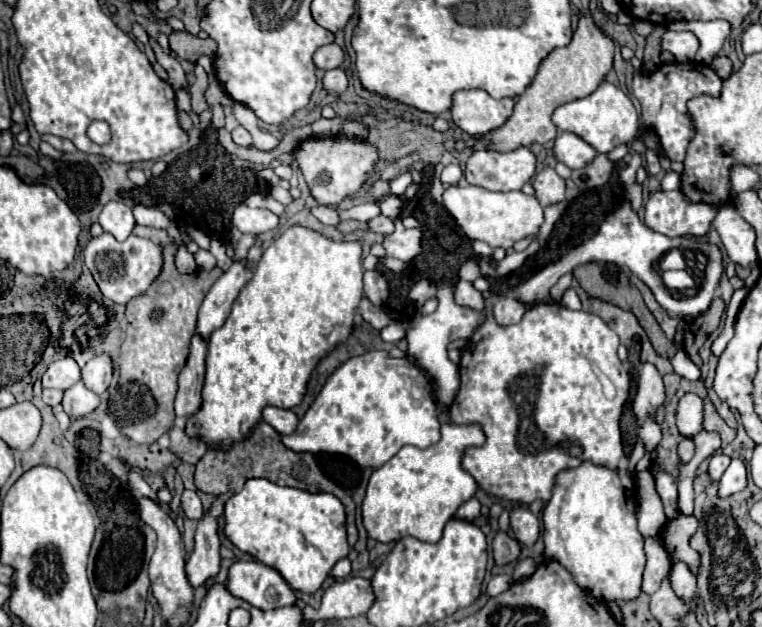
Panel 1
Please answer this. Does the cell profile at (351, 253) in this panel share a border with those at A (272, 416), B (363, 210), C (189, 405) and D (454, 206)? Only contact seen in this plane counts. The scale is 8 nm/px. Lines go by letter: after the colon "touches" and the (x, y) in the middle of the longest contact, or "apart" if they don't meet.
A: touches (272, 405)
B: apart
C: touches (203, 382)
D: apart

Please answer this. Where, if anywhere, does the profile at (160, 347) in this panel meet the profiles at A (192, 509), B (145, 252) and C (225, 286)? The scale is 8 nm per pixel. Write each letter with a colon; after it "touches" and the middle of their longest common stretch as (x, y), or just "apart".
A: apart
B: touches (161, 268)
C: touches (202, 301)

